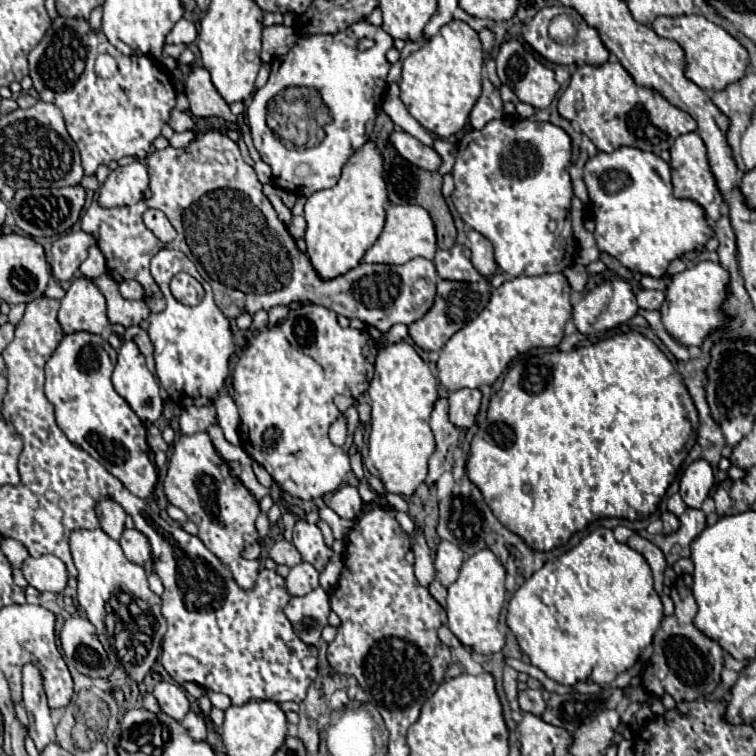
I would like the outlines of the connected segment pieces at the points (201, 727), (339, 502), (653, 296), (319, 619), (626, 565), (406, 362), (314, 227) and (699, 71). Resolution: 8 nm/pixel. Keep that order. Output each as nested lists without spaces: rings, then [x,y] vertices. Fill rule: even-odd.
[[[188,713],[186,719],[182,721],[182,727],[188,731],[188,735],[196,741],[206,741],[206,725],[202,721],[202,717],[198,717],[196,713]]]
[[[350,485],[340,487],[330,499],[330,507],[342,519],[356,519],[358,513],[362,511],[362,499],[358,495],[358,489]]]
[[[642,289],[638,295],[636,295],[636,299],[638,299],[638,305],[642,307],[642,309],[658,309],[660,305],[662,305],[662,301],[664,301],[664,291],[646,291],[646,289]]]
[[[318,587],[304,597],[292,597],[284,613],[292,623],[296,635],[304,643],[316,647],[320,641],[320,633],[328,623],[328,613],[330,613],[328,593],[322,587]]]
[[[598,527],[586,535],[574,549],[556,561],[544,563],[544,567],[538,569],[512,595],[506,611],[506,623],[520,649],[530,657],[532,665],[562,685],[576,685],[578,681],[610,684],[616,675],[624,673],[638,661],[640,653],[652,643],[662,619],[662,601],[654,591],[652,573],[646,559],[628,545],[618,543],[612,531],[606,527]]]
[[[404,341],[382,347],[374,368],[374,377],[368,389],[372,405],[372,429],[368,439],[370,463],[378,471],[378,477],[388,493],[410,497],[418,485],[426,481],[428,459],[436,447],[428,419],[438,399],[438,381],[416,349]]]
[[[368,141],[350,157],[342,169],[340,181],[332,189],[308,197],[304,205],[304,219],[308,223],[304,235],[306,255],[320,279],[330,281],[358,267],[364,253],[380,237],[384,227],[384,201],[388,201],[382,171],[382,155],[376,145]]]
[[[680,15],[680,17],[660,17],[654,19],[650,27],[662,27],[662,37],[676,41],[684,49],[686,61],[686,77],[702,89],[724,89],[728,83],[738,81],[744,75],[748,65],[746,49],[726,33],[720,25],[712,23],[704,15]]]

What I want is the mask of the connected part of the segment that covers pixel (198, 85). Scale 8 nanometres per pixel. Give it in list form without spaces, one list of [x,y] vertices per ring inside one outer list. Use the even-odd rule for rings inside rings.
[[[196,65],[192,67],[188,81],[186,81],[186,89],[184,89],[188,101],[190,101],[190,113],[196,117],[222,117],[226,121],[236,123],[237,116],[232,115],[230,107],[226,105],[226,101],[220,97],[220,93],[216,91],[216,87],[210,81],[210,73]]]

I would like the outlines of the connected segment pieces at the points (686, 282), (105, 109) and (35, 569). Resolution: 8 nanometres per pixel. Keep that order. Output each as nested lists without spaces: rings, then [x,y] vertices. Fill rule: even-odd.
[[[702,261],[692,269],[684,269],[682,273],[672,275],[666,289],[666,301],[660,307],[662,323],[668,329],[668,333],[682,345],[698,347],[712,329],[722,327],[724,317],[720,313],[720,305],[726,295],[724,291],[726,283],[728,283],[728,271],[720,267],[720,263],[712,261]]]
[[[58,17],[52,21],[52,27],[46,31],[44,39],[30,51],[30,77],[34,81],[34,89],[40,99],[46,103],[54,103],[66,121],[66,129],[70,137],[80,147],[84,175],[94,175],[100,165],[108,165],[110,161],[118,161],[122,157],[146,159],[150,153],[152,141],[160,135],[160,129],[170,119],[170,109],[176,105],[176,91],[172,87],[170,75],[154,65],[154,59],[146,55],[124,57],[118,49],[114,49],[102,33],[92,33],[88,21],[84,19],[64,19]],[[100,53],[114,53],[118,59],[118,73],[110,79],[102,79],[94,73],[94,59]]]
[[[42,555],[36,559],[28,557],[22,565],[22,573],[24,579],[38,591],[62,593],[68,581],[66,565],[54,555]]]

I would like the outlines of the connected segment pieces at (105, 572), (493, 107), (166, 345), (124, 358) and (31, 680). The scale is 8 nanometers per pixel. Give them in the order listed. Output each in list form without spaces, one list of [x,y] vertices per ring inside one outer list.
[[[102,529],[72,531],[70,547],[74,565],[78,569],[78,603],[84,609],[88,621],[96,627],[98,637],[106,635],[106,625],[104,625],[106,603],[114,593],[128,593],[132,595],[132,599],[142,599],[148,605],[160,605],[160,597],[148,589],[148,579],[144,569],[140,565],[130,563],[124,557],[118,541],[110,539]]]
[[[486,77],[482,79],[482,95],[476,101],[474,109],[476,109],[476,117],[474,117],[474,113],[470,115],[470,123],[472,123],[474,129],[482,129],[492,119],[500,119],[502,117],[500,93],[498,93],[498,89],[494,89],[494,85]]]
[[[162,249],[154,255],[150,263],[150,271],[154,281],[158,283],[160,291],[166,297],[166,309],[162,313],[152,313],[148,317],[150,321],[150,341],[154,345],[154,359],[156,359],[156,375],[162,383],[162,387],[168,391],[168,395],[182,403],[182,399],[192,399],[194,405],[210,405],[218,391],[224,387],[224,381],[228,377],[228,359],[234,351],[234,339],[230,331],[230,323],[224,317],[224,313],[216,307],[212,299],[210,285],[202,279],[202,285],[206,289],[206,297],[200,305],[188,307],[176,301],[168,289],[170,279],[178,271],[186,271],[190,275],[200,277],[196,265],[182,253],[174,249]]]
[[[124,341],[120,347],[112,383],[116,393],[130,405],[144,425],[152,425],[162,417],[160,385],[148,371],[144,355],[134,341]]]
[[[28,663],[24,667],[24,707],[30,719],[30,727],[28,727],[28,735],[32,737],[32,741],[36,743],[38,751],[44,751],[44,747],[48,743],[56,741],[56,733],[54,733],[54,725],[50,719],[50,709],[46,703],[46,693],[42,687],[42,677],[40,671],[36,669],[36,665]]]

